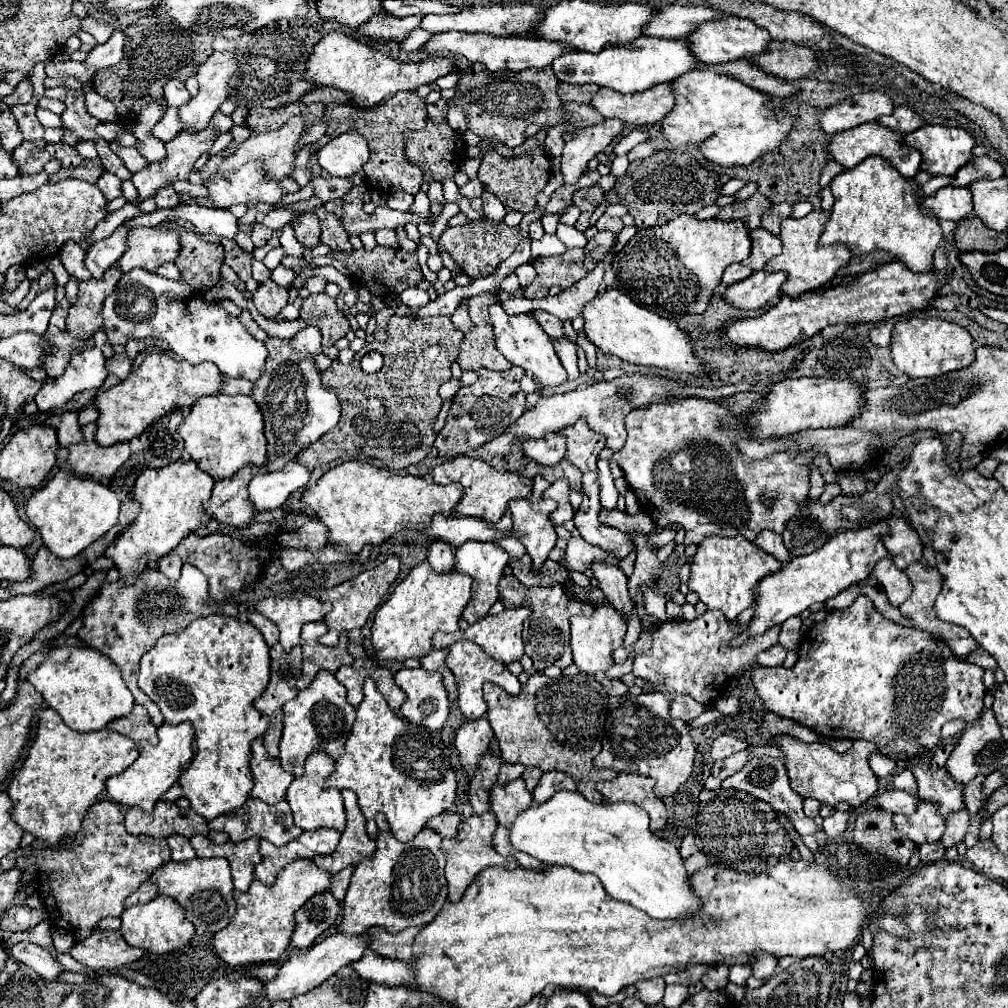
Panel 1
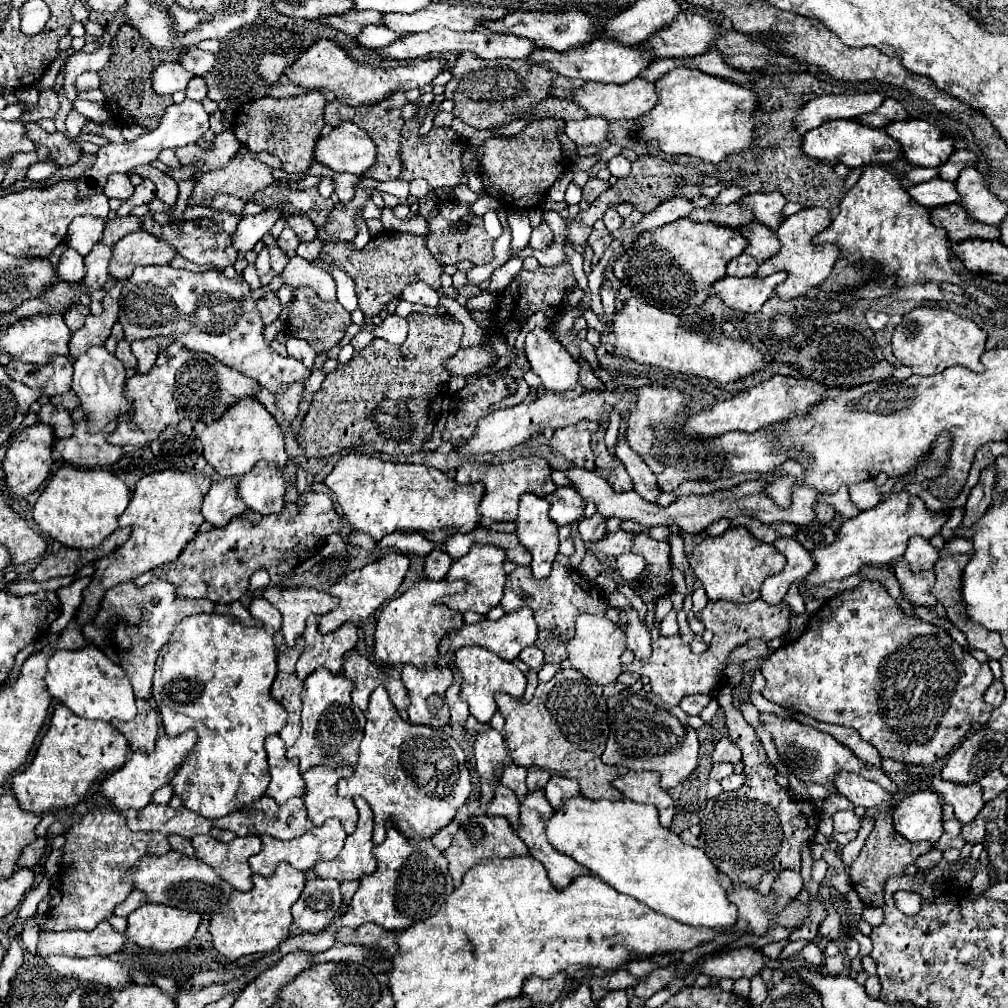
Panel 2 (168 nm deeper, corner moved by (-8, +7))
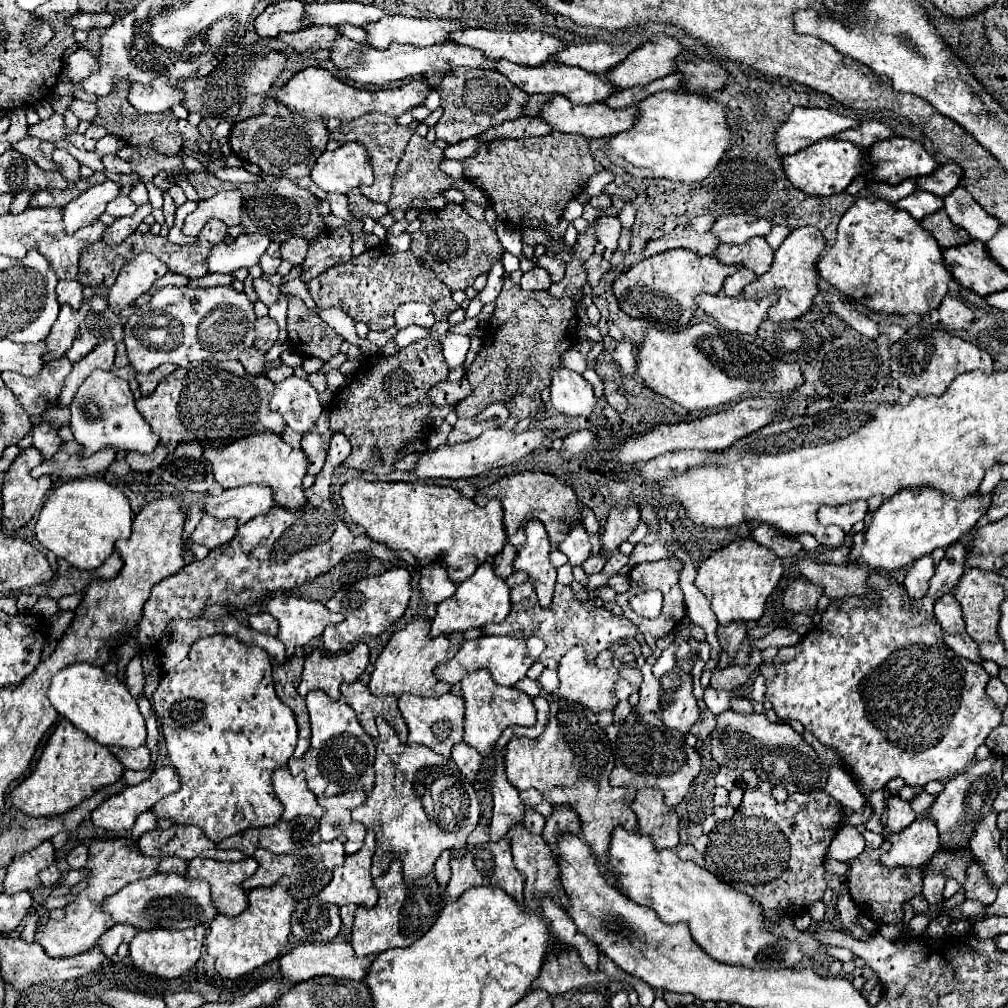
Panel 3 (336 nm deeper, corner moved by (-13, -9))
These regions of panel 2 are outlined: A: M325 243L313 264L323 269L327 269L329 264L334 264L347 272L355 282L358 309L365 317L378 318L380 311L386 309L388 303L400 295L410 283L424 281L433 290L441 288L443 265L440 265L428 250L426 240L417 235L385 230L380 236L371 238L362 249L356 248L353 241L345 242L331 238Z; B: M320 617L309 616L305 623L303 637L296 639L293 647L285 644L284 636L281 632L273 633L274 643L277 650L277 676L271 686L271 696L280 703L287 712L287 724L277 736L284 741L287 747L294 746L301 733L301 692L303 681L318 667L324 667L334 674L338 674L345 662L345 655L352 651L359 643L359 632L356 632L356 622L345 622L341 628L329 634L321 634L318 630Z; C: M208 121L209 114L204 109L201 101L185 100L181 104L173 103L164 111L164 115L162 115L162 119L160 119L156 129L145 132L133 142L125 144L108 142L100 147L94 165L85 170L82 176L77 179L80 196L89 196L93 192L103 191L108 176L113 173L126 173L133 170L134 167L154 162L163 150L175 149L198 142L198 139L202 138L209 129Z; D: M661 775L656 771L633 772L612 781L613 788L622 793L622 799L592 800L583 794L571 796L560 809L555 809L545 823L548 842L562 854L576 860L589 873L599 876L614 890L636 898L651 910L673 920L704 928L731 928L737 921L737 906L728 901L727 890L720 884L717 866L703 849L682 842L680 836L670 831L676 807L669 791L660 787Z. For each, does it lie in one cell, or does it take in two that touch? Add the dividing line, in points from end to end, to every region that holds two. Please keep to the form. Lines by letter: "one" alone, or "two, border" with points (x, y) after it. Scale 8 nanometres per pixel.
A: one
B: two, border (303, 637), (304, 647), (294, 666), (295, 674), (302, 681)
C: one
D: two, border (623, 798), (626, 797), (642, 803), (651, 803), (657, 810), (659, 823), (669, 829)

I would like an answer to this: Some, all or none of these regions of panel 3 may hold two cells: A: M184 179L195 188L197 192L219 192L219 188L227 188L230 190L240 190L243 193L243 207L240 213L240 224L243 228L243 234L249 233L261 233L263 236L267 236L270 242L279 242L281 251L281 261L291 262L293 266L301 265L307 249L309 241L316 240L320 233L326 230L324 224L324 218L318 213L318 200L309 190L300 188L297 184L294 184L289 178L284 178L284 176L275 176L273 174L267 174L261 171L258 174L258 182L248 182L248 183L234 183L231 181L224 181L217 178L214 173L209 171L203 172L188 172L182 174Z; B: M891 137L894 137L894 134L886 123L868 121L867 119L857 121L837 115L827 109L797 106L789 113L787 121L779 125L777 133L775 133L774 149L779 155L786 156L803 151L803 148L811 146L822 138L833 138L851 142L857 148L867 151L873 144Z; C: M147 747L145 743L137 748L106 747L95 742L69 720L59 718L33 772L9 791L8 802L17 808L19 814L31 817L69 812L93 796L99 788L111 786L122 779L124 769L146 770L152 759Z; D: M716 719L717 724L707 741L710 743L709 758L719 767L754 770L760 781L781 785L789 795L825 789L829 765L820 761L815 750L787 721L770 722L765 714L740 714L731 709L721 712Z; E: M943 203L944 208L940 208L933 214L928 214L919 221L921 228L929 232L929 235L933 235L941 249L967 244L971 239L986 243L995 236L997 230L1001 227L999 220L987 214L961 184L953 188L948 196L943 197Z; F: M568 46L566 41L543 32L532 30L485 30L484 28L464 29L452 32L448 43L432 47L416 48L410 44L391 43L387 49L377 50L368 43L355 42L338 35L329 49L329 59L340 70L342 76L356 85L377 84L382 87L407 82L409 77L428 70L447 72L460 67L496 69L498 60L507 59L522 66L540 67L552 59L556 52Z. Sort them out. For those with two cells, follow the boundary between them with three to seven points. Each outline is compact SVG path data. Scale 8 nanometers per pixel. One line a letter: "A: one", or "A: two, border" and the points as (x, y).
A: two, border (308, 241), (304, 237), (293, 235), (281, 243)
B: two, border (860, 121), (854, 127), (839, 131), (831, 137)
C: two, border (109, 747), (108, 749), (124, 768)
D: one
E: two, border (944, 208), (948, 217), (971, 238)
F: two, border (449, 41), (452, 40), (472, 47), (489, 59), (497, 61)

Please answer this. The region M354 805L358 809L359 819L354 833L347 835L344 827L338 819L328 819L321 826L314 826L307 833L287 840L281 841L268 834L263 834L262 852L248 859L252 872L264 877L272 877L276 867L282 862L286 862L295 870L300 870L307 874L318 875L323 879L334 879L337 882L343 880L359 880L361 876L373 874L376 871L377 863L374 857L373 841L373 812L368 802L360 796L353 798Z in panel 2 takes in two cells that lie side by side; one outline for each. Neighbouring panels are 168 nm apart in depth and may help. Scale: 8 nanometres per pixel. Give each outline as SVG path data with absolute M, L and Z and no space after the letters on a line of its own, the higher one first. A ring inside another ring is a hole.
M355 796L353 802L359 813L354 833L346 836L344 847L335 860L319 860L312 874L342 883L343 880L359 880L376 871L372 808L360 796Z
M334 818L328 819L321 826L314 826L307 833L287 841L281 841L268 834L263 834L261 837L262 852L248 859L248 863L250 863L253 873L264 877L272 877L276 867L282 862L292 865L295 870L310 874L319 860L335 860L338 857L344 847L346 836L347 832L344 827L338 819Z

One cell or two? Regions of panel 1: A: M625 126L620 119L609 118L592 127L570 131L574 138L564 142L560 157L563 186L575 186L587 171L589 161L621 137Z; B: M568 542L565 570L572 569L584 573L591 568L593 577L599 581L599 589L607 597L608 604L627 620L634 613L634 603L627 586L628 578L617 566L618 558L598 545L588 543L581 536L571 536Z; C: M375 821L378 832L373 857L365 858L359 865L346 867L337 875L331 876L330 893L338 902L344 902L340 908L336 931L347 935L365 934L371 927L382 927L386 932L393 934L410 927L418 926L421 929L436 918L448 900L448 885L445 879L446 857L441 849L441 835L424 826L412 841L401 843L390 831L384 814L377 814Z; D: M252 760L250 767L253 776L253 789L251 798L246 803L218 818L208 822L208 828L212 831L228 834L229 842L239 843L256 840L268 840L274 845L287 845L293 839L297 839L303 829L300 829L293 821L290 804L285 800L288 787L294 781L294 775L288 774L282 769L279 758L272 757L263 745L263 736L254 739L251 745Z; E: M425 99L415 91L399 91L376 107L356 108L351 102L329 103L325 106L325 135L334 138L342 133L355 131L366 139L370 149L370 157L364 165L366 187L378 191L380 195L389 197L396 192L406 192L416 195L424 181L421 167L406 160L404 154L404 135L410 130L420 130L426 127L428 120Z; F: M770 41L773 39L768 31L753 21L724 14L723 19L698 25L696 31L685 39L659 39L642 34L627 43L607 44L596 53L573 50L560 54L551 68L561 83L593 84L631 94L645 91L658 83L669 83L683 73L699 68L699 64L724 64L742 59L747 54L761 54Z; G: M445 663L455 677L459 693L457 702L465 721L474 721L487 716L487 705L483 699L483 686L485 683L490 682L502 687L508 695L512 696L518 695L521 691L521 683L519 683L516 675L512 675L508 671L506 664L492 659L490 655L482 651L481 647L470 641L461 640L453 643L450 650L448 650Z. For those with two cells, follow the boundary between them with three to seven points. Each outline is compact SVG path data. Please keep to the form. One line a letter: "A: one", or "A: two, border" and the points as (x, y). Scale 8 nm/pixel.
A: one
B: two, border (616, 564), (596, 562), (590, 567)
C: two, border (355, 866), (351, 872), (343, 900)
D: two, border (251, 798), (259, 798), (269, 804), (275, 804), (280, 800), (284, 800)
E: one
F: two, border (685, 38), (691, 56), (698, 64)
G: one

